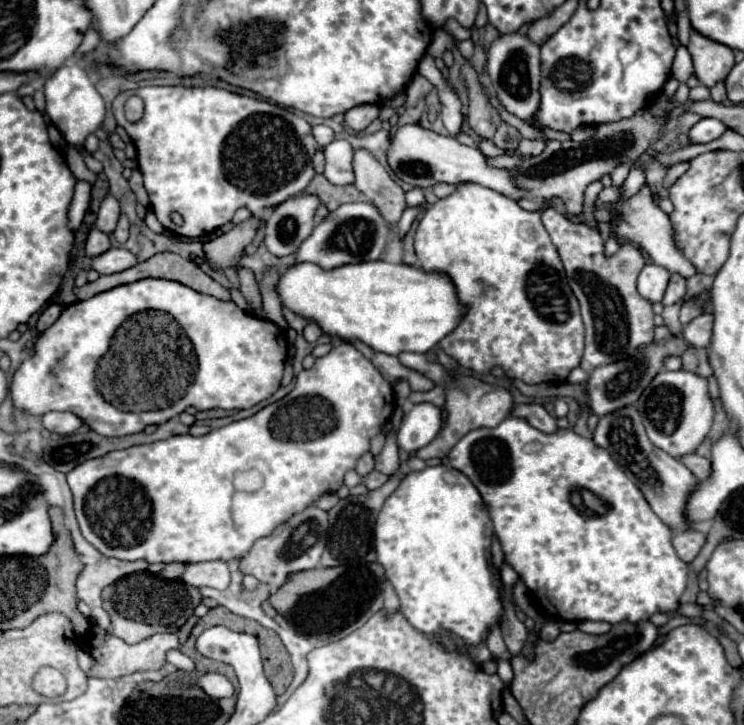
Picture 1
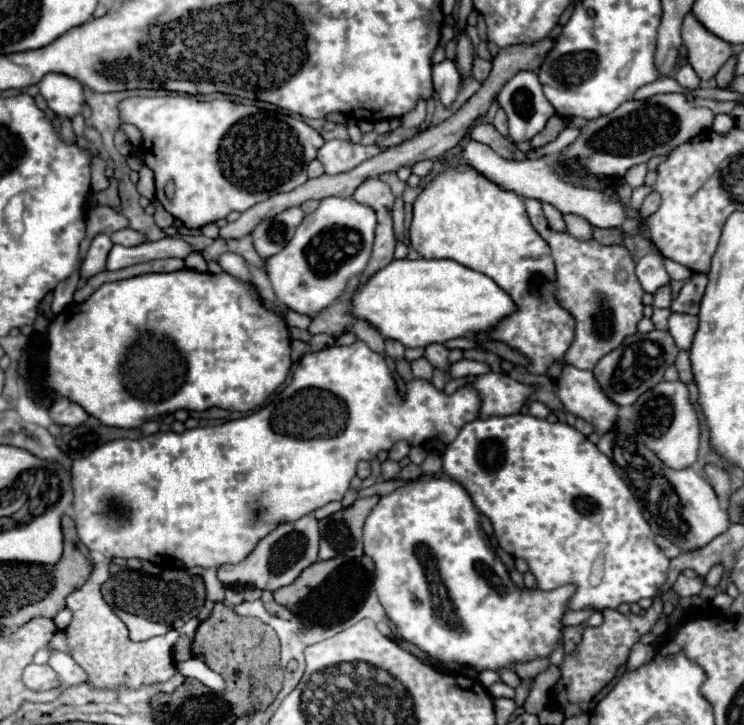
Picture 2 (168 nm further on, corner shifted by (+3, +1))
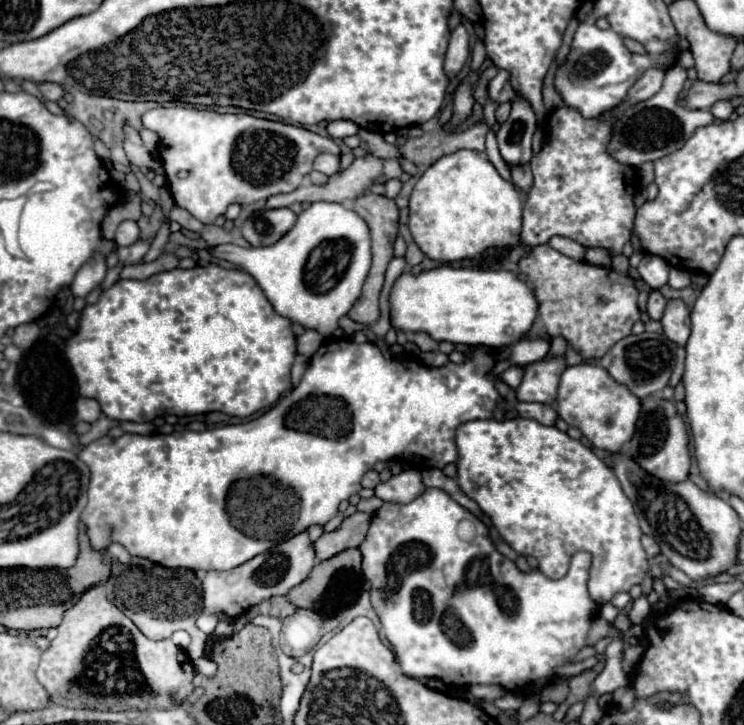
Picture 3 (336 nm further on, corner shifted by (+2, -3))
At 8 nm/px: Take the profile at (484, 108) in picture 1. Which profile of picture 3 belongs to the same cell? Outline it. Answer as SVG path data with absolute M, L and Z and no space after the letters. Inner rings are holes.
M511 167L511 179L513 185L517 185L521 189L521 197L527 197L527 191L533 185L533 175L529 175L529 171L525 171L523 167Z

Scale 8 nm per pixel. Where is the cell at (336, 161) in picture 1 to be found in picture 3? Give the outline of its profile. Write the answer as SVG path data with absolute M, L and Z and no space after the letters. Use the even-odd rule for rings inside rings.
M321 153L315 161L313 161L313 169L321 171L325 175L335 175L339 171L339 157L333 157L329 153Z

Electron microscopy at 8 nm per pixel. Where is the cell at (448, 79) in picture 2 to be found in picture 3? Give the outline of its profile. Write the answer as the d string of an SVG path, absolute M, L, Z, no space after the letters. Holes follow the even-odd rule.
M463 25L455 27L451 33L451 41L449 41L449 49L445 55L445 71L449 77L455 77L455 73L461 71L461 67L465 65L469 57L469 35L465 31Z

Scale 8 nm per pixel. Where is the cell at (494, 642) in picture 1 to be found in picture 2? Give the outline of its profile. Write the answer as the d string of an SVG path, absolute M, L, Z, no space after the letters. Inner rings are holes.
M532 659L532 661L526 661L526 663L514 663L512 671L518 677L530 677L530 679L534 679L546 667L548 667L548 659Z

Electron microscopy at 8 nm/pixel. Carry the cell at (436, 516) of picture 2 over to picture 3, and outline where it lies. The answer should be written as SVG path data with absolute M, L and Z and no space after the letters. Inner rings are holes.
M427 489L425 493L421 493L421 497L413 499L407 505L383 503L383 507L373 515L369 531L367 531L367 537L359 545L359 551L363 555L361 569L363 569L365 579L373 587L369 591L371 593L371 605L373 605L377 617L379 617L379 621L383 625L387 641L391 643L391 647L395 651L397 665L399 665L401 673L405 673L407 677L413 677L413 679L425 679L425 677L427 679L439 679L439 681L443 681L447 685L463 685L463 683L465 685L501 685L507 691L517 687L515 693L523 693L523 691L529 689L525 685L533 685L537 679L551 679L555 675L557 667L573 661L573 657L585 647L589 627L593 623L595 613L599 611L599 605L591 599L591 595L587 591L589 569L591 569L591 553L587 553L587 551L573 553L573 557L569 561L567 575L561 577L561 579L553 579L551 581L539 569L533 569L533 571L527 571L527 573L519 571L517 565L509 557L503 557L501 553L497 553L497 549L493 553L493 547L491 547L489 542L492 542L489 536L489 529L471 511L463 509L459 503L455 503L441 489Z

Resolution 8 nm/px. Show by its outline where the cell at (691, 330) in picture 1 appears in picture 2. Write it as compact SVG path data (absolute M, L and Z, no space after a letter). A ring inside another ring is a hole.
M672 313L668 319L670 333L680 349L690 349L694 335L698 331L698 317L694 315L684 315L684 313Z

